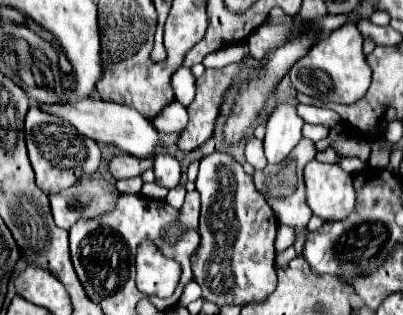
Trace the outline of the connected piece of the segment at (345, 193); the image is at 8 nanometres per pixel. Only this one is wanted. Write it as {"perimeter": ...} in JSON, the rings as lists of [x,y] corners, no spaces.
{"perimeter":[[[312,160],[304,168],[304,180],[306,180],[306,202],[316,216],[324,220],[346,220],[350,212],[356,208],[352,174],[344,172],[338,164],[324,164],[324,162]]]}

